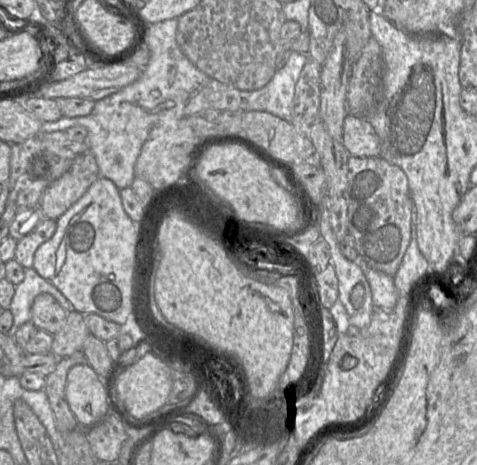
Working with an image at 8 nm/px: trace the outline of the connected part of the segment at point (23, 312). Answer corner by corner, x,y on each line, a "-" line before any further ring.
31,267
25,269
23,281
15,286
9,310
13,316
13,324
8,335
14,336
17,329
24,323
31,321
31,307
36,296
41,293
52,295
66,311
72,311
72,305
64,295
49,281
42,278

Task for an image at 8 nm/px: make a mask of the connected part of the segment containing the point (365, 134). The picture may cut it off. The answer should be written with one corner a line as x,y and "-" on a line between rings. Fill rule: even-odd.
347,114
343,123
342,142
352,156
380,156
379,136
366,118

